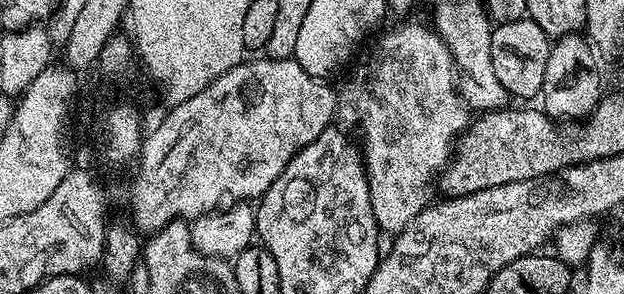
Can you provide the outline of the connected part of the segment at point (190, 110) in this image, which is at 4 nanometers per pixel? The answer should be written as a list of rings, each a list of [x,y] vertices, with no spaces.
[[[255,56],[252,58],[255,58],[252,62],[244,60],[237,63],[233,68],[229,68],[229,72],[225,72],[225,76],[217,76],[217,80],[213,80],[213,84],[209,84],[201,92],[197,92],[197,96],[189,96],[189,100],[171,106],[168,109],[168,114],[160,120],[159,127],[152,134],[150,131],[144,137],[142,147],[137,155],[139,167],[136,168],[135,179],[131,182],[131,215],[129,215],[130,221],[140,235],[150,236],[157,233],[161,228],[165,228],[171,222],[194,220],[200,218],[203,214],[209,214],[216,209],[218,202],[215,201],[227,193],[233,194],[233,198],[237,200],[258,200],[262,198],[263,193],[273,184],[273,180],[277,180],[277,176],[281,176],[281,172],[287,167],[292,156],[301,148],[305,148],[305,144],[317,140],[317,136],[321,136],[321,132],[325,132],[332,125],[337,114],[337,94],[334,89],[331,91],[327,87],[328,83],[324,79],[309,76],[309,72],[305,72],[301,68],[301,64],[295,62],[294,57],[268,58],[266,56]]]

